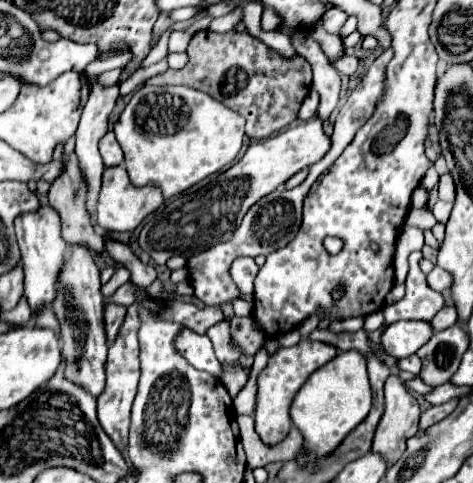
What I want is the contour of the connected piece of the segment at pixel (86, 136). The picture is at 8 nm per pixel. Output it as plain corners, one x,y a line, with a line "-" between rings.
93,84
91,86
91,94
89,94
89,100
83,108
83,116
81,116
81,122
79,122
79,128
75,132
75,138
77,138
77,146
75,146
75,152
79,156
79,166
81,170
85,172
85,178
87,178
87,184
89,184
89,194
87,194
87,208
91,212
91,216
95,214
95,204
97,204
97,196
99,196
99,190
101,190
101,174
105,170
103,162
101,162
101,156
99,156
99,150
97,150
97,142
107,134
107,120
109,120
109,114
113,112
115,108
115,102
119,98
119,84
111,84
111,86
103,86
103,84

